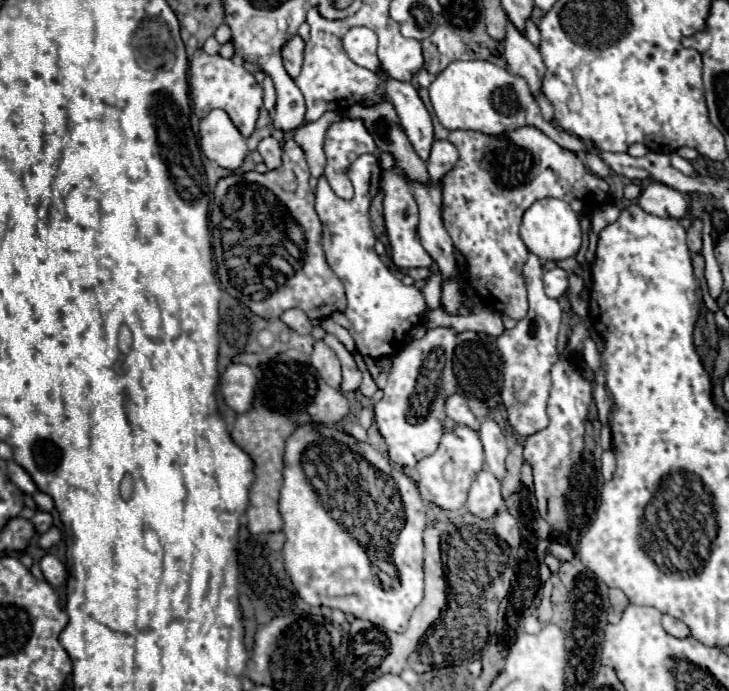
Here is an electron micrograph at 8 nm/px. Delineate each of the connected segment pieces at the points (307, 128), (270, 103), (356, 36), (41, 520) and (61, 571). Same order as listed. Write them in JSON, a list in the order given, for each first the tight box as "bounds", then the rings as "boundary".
[{"bounds":[294,111,340,177],"boundary":[[[330,111],[330,113],[324,113],[318,121],[304,123],[300,129],[294,131],[294,141],[304,149],[310,165],[310,173],[314,177],[320,177],[324,173],[324,165],[326,165],[324,135],[334,121],[340,121],[340,115]]]},{"bounds":[262,77,276,111],"boundary":[[[266,77],[262,87],[264,87],[264,107],[266,107],[268,111],[272,111],[272,109],[274,109],[274,103],[276,103],[276,91],[274,91],[274,83],[272,83],[272,79]]]},{"bounds":[344,27,382,73],"boundary":[[[352,27],[344,39],[344,49],[348,53],[348,57],[360,65],[360,67],[366,67],[370,71],[376,71],[376,73],[382,73],[382,67],[380,67],[380,61],[378,61],[378,55],[376,55],[376,33],[368,27]]]},{"bounds":[32,511,52,535],"boundary":[[[36,511],[36,515],[32,517],[32,525],[36,527],[36,533],[42,535],[52,527],[52,515],[44,513],[44,511]]]},{"bounds":[40,555,68,587],"boundary":[[[44,555],[42,561],[40,561],[40,569],[46,577],[46,581],[54,587],[60,587],[66,583],[66,577],[68,577],[68,571],[66,571],[66,565],[54,557],[54,555]]]}]

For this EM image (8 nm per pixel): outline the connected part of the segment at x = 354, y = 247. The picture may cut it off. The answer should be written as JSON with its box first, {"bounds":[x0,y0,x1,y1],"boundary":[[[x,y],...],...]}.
{"bounds":[316,153,428,359],"boundary":[[[370,153],[360,155],[356,159],[354,175],[372,175],[370,177],[372,181],[364,183],[364,187],[356,185],[354,189],[356,193],[350,201],[340,199],[328,185],[326,177],[320,177],[316,187],[316,213],[323,224],[322,245],[324,245],[326,261],[346,285],[346,297],[348,297],[346,317],[350,319],[350,333],[356,341],[356,349],[362,357],[378,359],[378,357],[394,355],[400,347],[404,347],[410,329],[426,319],[424,315],[428,313],[428,307],[422,291],[414,285],[406,287],[400,279],[396,279],[374,251],[376,235],[370,225],[368,209],[372,197],[378,191],[376,181],[380,181],[382,175],[378,155],[370,155]]]}

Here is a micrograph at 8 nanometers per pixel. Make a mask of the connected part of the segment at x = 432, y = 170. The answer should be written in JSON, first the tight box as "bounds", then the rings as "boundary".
{"bounds":[428,139,458,183],"boundary":[[[446,139],[434,141],[432,153],[428,159],[428,173],[430,173],[432,181],[438,183],[454,167],[456,161],[458,161],[458,153],[450,141],[446,141]]]}

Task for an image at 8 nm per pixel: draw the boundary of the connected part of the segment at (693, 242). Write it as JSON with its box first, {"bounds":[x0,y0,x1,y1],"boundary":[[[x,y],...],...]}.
{"bounds":[688,219,702,253],"boundary":[[[694,219],[688,229],[688,245],[696,253],[696,247],[702,247],[702,223],[700,219]]]}

